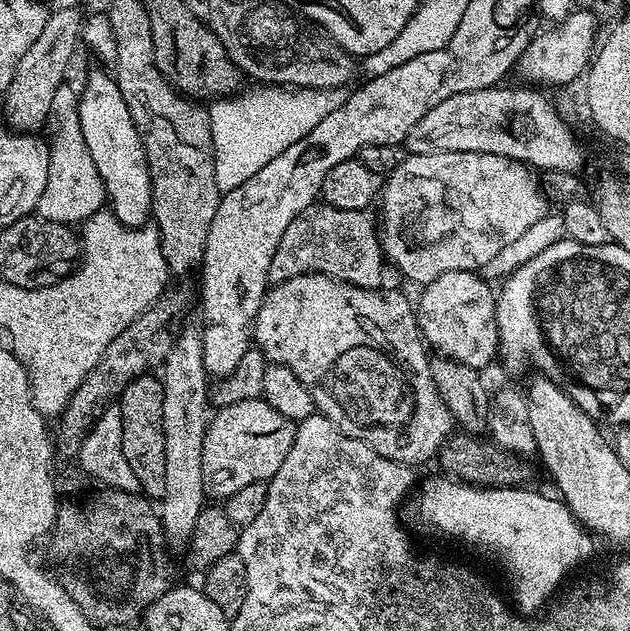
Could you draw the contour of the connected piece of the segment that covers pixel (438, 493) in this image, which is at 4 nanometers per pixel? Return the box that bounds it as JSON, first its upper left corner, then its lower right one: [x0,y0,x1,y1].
[416,474,597,613]

